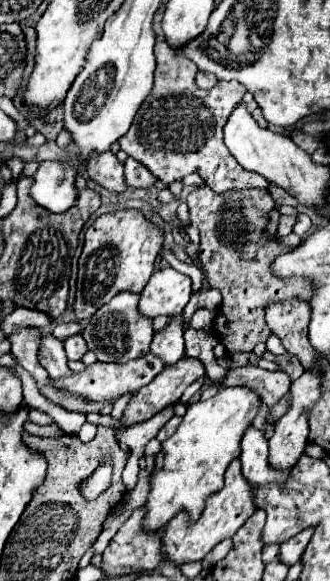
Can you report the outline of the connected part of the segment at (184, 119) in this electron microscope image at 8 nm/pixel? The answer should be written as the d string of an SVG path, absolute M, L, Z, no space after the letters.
M159 31L157 43L155 43L155 57L157 57L157 69L155 69L155 87L149 93L149 97L143 101L139 107L131 129L121 137L119 145L121 149L133 157L135 161L143 163L159 181L165 185L183 179L189 173L198 173L205 183L215 191L215 193L225 193L227 189L249 189L249 187L259 187L267 189L269 181L263 175L251 173L241 169L235 158L230 154L225 143L223 143L223 127L233 113L233 109L239 105L245 89L237 81L219 81L213 89L203 91L195 85L195 63L187 59L181 53L175 53L165 41Z

